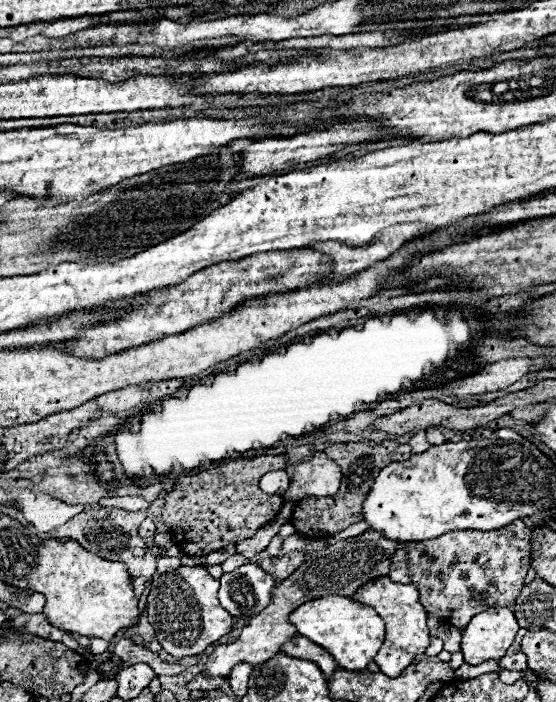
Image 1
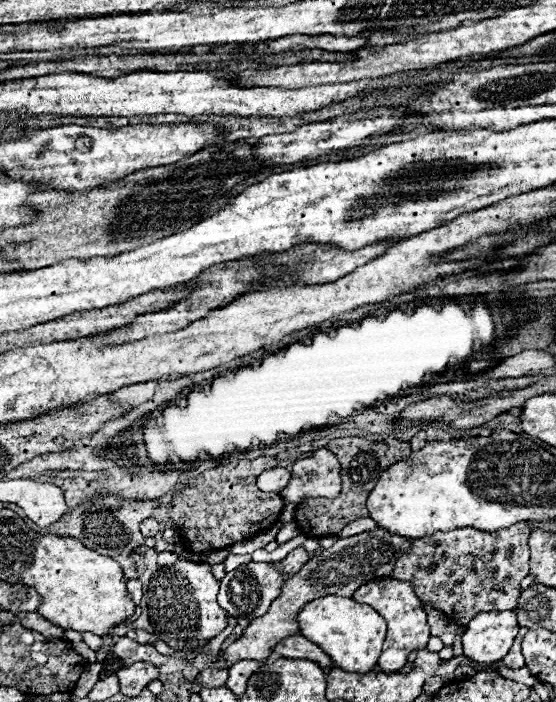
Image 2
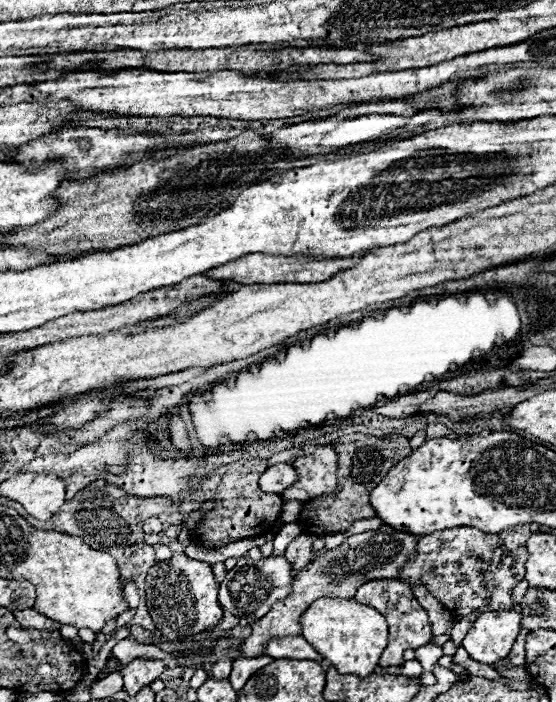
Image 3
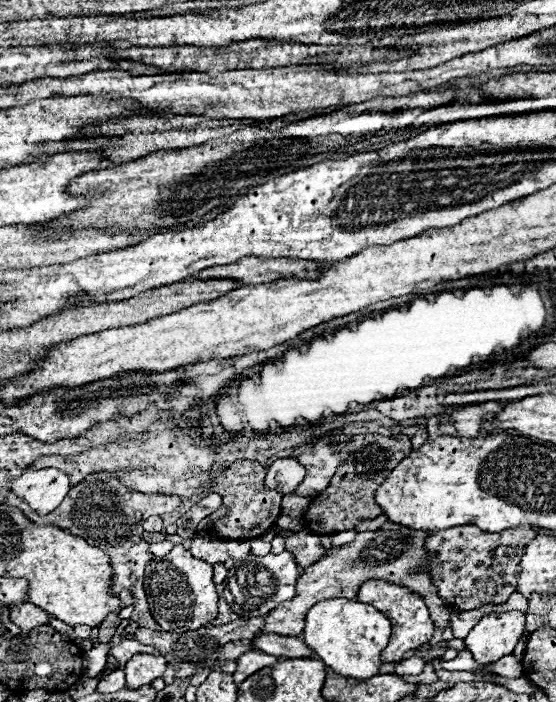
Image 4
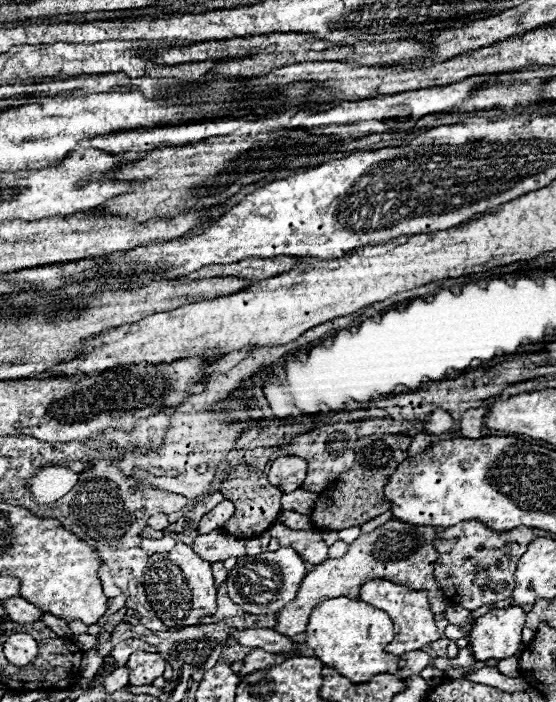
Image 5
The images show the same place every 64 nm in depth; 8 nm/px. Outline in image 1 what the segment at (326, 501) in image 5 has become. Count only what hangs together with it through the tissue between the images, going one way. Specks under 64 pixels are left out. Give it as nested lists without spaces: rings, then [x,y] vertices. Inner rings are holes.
[[[384,440],[374,446],[352,442],[352,444],[334,444],[326,448],[326,456],[342,468],[342,486],[336,496],[304,496],[302,500],[298,500],[292,512],[292,520],[290,520],[292,526],[296,528],[296,532],[304,534],[306,538],[316,540],[316,538],[328,538],[332,536],[332,532],[342,532],[348,526],[360,522],[362,502],[368,490],[372,488],[376,472],[380,472],[380,468],[386,468],[388,464],[396,460],[408,460],[410,454],[412,452],[408,444],[398,444],[394,440]]]

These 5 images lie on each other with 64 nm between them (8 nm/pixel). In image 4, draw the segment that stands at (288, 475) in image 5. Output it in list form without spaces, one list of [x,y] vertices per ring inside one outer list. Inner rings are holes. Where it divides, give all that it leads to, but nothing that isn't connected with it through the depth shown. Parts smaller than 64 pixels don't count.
[[[282,458],[276,460],[264,478],[264,486],[272,488],[280,494],[290,494],[296,490],[296,486],[304,480],[304,466],[298,464],[294,458]]]

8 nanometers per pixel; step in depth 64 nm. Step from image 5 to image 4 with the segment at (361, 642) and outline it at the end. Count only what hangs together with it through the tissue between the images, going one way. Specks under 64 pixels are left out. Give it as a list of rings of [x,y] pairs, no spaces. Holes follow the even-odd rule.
[[[330,598],[316,602],[304,620],[304,640],[340,676],[352,676],[356,680],[368,680],[380,670],[380,652],[388,646],[390,622],[388,618],[358,600]],[[412,656],[407,659],[403,659],[398,664],[394,663],[395,671],[394,674],[398,676],[404,676],[403,674],[412,674],[413,676],[418,676],[422,674],[424,670],[424,660],[419,656]]]

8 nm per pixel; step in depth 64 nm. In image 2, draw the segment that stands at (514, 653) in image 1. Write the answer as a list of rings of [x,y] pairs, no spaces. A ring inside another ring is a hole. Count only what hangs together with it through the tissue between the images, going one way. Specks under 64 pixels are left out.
[[[520,628],[516,636],[516,640],[514,640],[514,644],[512,644],[510,652],[508,652],[508,656],[502,660],[502,662],[508,666],[508,668],[514,668],[514,670],[518,670],[518,668],[522,668],[522,666],[526,664],[526,662],[524,662],[524,656],[522,656],[521,642],[527,631],[528,628]]]

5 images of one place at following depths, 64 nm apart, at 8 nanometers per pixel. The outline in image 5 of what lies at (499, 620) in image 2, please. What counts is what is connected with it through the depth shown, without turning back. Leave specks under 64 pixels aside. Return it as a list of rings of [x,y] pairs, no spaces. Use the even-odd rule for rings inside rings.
[[[522,608],[490,610],[480,616],[470,632],[470,646],[476,660],[502,660],[518,654],[526,614]]]

